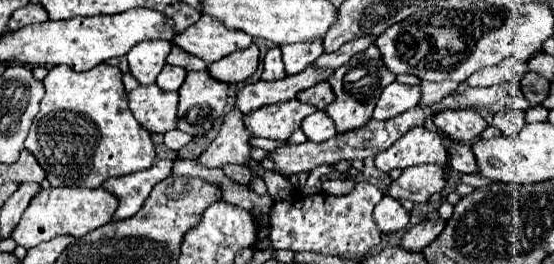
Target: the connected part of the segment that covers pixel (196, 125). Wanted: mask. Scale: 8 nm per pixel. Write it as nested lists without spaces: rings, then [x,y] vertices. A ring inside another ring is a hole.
[[[191,71],[179,89],[177,129],[189,135],[201,135],[215,127],[227,105],[227,83],[215,81],[203,73]]]

